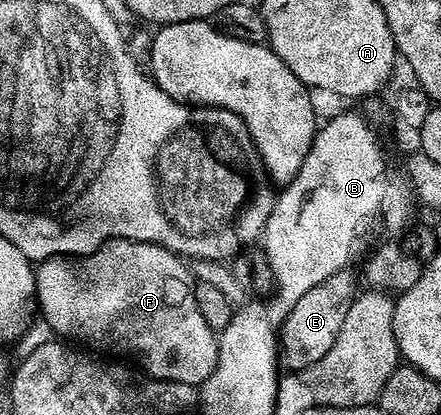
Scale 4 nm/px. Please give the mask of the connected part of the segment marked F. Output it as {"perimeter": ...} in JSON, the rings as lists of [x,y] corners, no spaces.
{"perimeter":[[[109,240],[89,256],[45,260],[35,269],[35,274],[39,315],[44,315],[45,322],[60,335],[57,337],[81,345],[93,344],[96,348],[121,348],[137,360],[135,363],[147,375],[157,380],[200,386],[214,370],[218,336],[206,326],[206,318],[198,311],[191,267],[161,244]]]}

